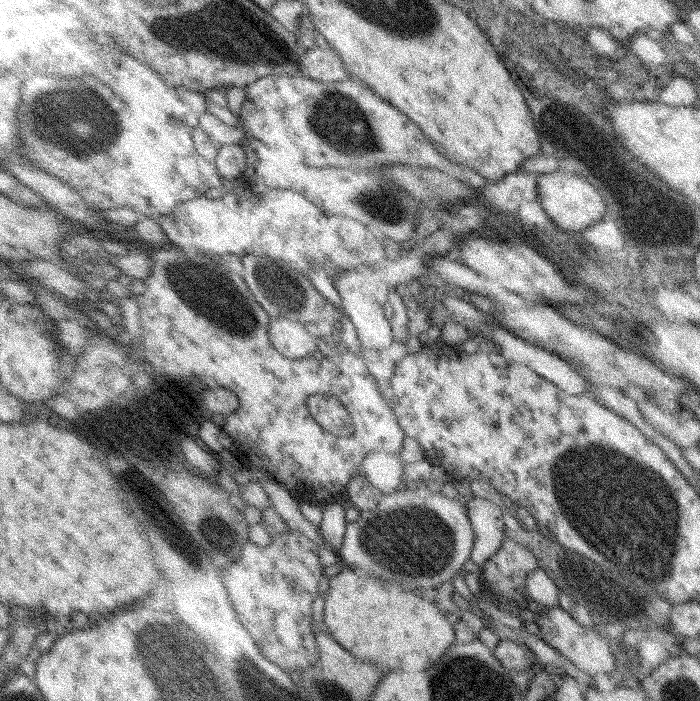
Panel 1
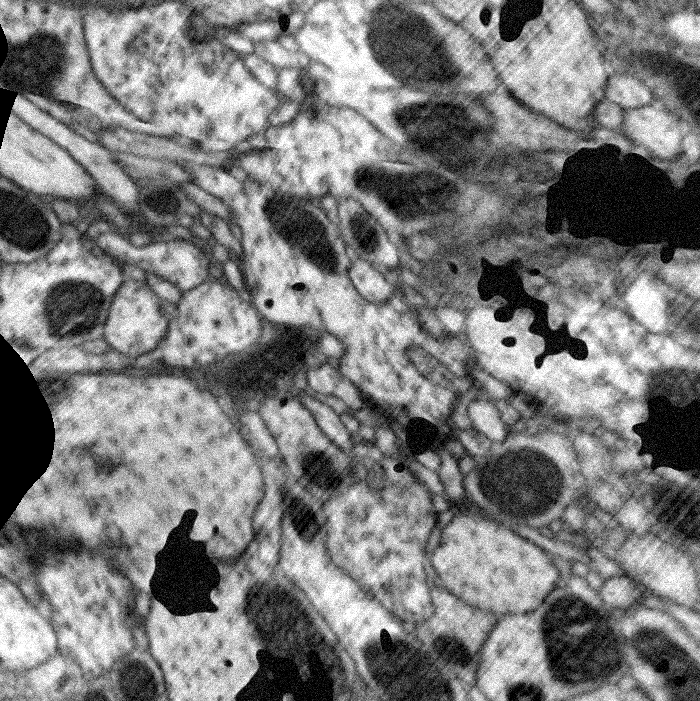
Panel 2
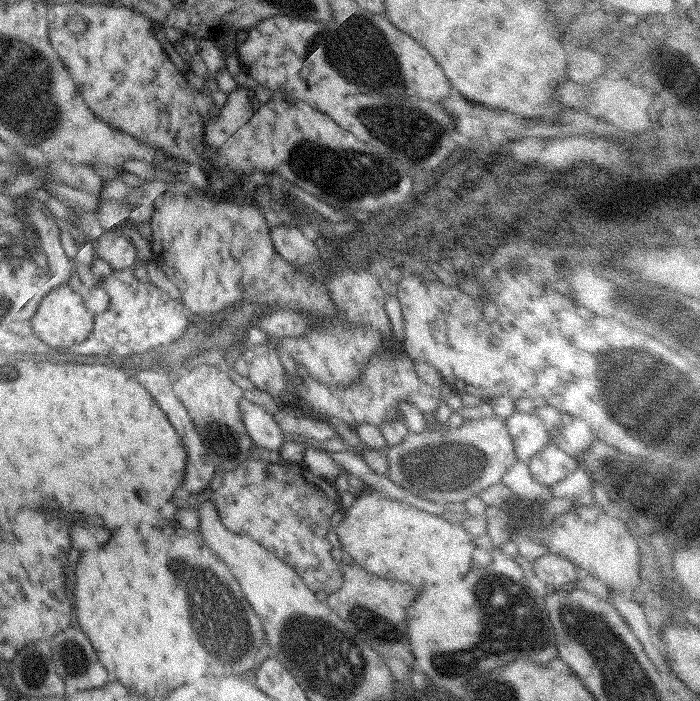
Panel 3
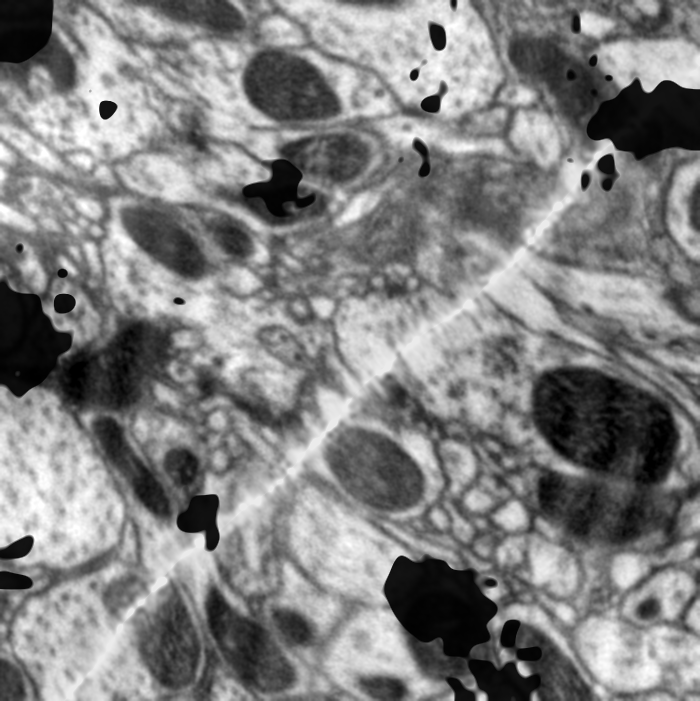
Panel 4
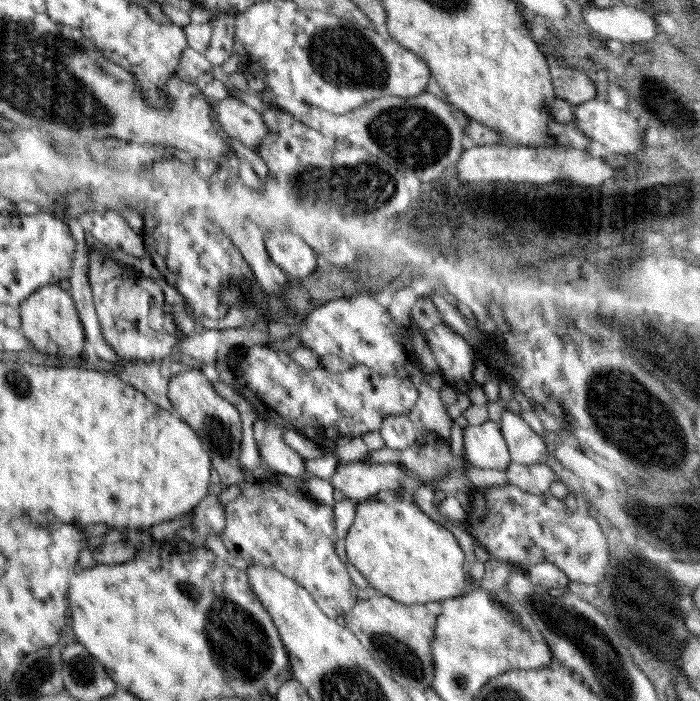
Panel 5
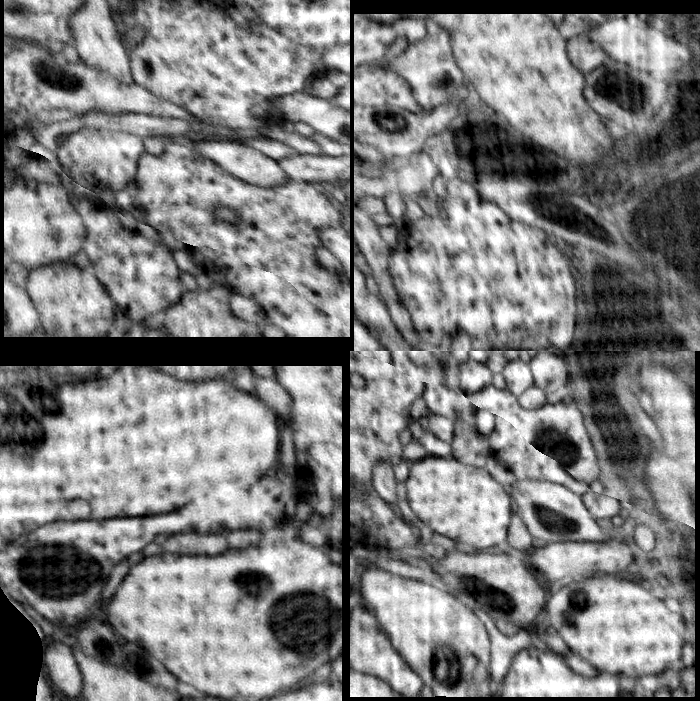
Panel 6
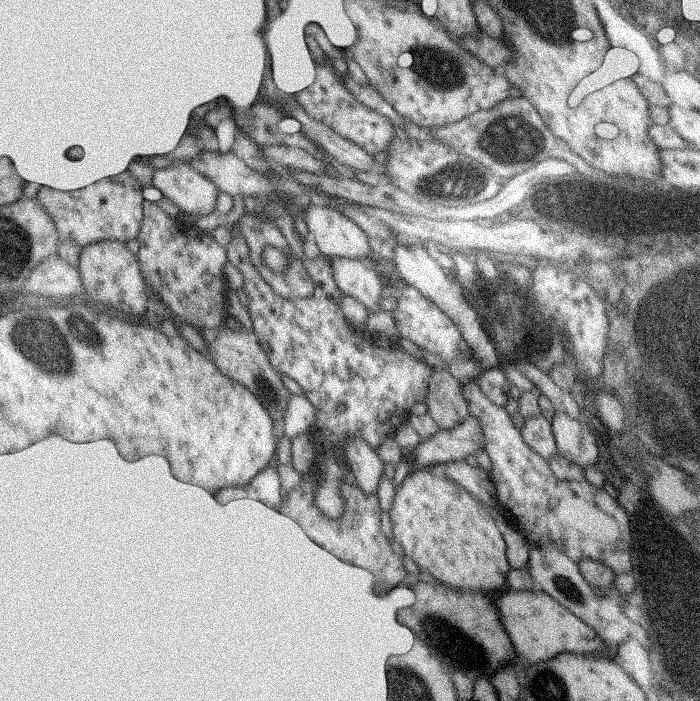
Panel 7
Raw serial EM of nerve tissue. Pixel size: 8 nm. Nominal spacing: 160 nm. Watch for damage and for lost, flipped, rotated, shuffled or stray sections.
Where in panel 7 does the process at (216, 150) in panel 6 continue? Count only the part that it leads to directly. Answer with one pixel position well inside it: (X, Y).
(336, 236)

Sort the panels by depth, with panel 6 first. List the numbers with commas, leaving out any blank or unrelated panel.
6, 7, 5, 3, 2, 4, 1

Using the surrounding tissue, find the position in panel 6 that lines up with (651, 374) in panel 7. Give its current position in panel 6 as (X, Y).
(608, 312)

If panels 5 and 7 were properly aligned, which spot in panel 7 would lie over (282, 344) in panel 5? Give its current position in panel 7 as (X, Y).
(336, 324)

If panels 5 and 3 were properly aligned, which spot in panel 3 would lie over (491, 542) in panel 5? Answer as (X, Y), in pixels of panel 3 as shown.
(495, 526)

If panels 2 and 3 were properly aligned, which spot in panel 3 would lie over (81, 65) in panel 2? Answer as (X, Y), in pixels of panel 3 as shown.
(40, 73)

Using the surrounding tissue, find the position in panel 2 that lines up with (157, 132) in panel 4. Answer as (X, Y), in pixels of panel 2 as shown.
(270, 114)

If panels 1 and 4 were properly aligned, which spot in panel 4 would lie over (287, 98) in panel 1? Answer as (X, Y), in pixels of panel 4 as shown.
(229, 66)

